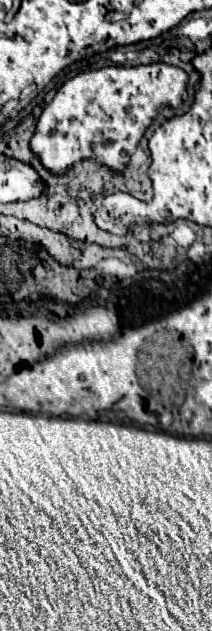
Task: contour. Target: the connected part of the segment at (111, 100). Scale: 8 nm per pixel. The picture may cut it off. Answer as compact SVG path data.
M148 64L148 66L132 66L132 68L100 68L94 72L78 74L68 80L54 96L54 100L44 108L42 116L36 124L36 134L30 140L32 152L36 152L46 168L52 172L66 172L66 168L82 158L96 158L112 170L122 170L130 156L136 152L140 138L152 122L158 106L176 106L182 104L186 94L186 72L168 64Z

